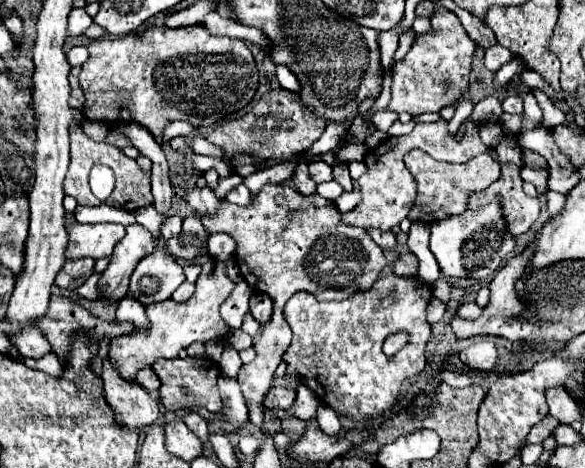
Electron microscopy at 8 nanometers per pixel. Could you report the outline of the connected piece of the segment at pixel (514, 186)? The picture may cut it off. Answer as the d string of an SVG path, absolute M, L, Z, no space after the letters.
M513 163L513 173L507 173L503 167L501 179L491 183L485 191L469 195L467 209L479 211L483 205L487 205L499 197L501 213L505 217L507 229L509 229L509 233L513 233L517 237L531 229L531 225L537 221L539 209L541 209L539 199L525 195L521 185L523 185L523 181L519 177L519 167Z

